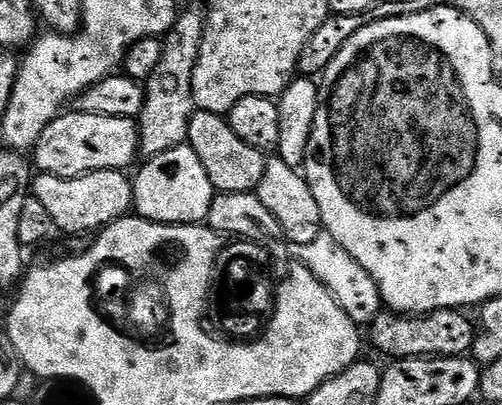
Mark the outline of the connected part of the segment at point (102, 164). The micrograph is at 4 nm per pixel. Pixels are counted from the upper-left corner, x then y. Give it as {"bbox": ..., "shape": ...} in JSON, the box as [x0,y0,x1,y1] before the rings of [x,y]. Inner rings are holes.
{"bbox":[35,109,140,177],"shape":[[[72,109],[42,129],[35,155],[35,170],[45,175],[78,177],[95,171],[124,171],[140,155],[140,129],[134,119],[98,117]]]}

